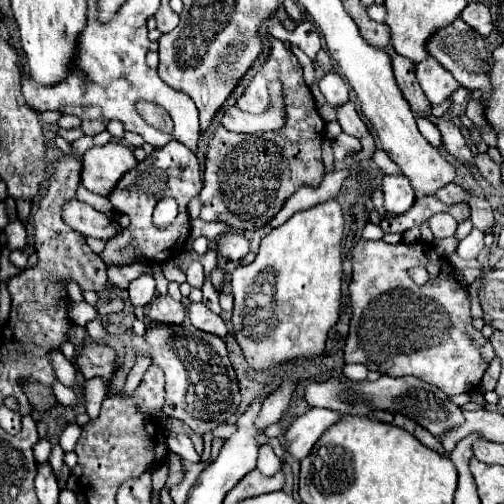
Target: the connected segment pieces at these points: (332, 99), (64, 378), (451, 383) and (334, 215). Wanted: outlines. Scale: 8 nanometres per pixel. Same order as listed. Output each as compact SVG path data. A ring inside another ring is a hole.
M336 72L326 74L320 82L320 92L324 94L326 102L332 106L342 106L348 102L348 94L350 94L350 86L344 82L342 76L338 76Z
M58 350L50 352L50 362L52 362L52 368L56 370L58 380L60 380L64 386L76 390L76 386L78 386L78 384L76 384L76 366L74 366L70 360L66 360L66 356L64 356L62 352L58 352Z
M358 240L352 250L352 282L350 282L350 302L352 318L350 330L344 346L346 364L364 364L368 370L390 376L416 376L428 384L438 386L448 396L474 392L480 386L484 370L488 368L482 360L478 348L468 340L474 336L478 344L488 340L480 330L472 326L470 298L466 290L458 286L452 278L452 268L446 258L440 258L430 244L386 244L384 240ZM414 266L424 266L430 272L430 280L418 286L410 280L408 270Z
M328 200L290 216L288 222L284 222L282 226L278 226L276 230L262 238L260 250L252 264L236 268L232 272L230 280L234 296L232 322L238 344L252 368L266 370L270 366L276 366L280 360L316 356L324 350L326 334L338 322L340 312L342 238L344 238L342 208L338 200Z

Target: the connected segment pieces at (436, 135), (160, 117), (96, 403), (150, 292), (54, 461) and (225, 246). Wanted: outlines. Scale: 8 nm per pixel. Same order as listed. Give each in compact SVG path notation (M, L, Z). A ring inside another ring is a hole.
M418 116L416 122L418 122L418 128L420 128L422 136L424 136L432 146L440 146L440 142L442 142L440 130L438 130L430 120L426 120L426 118L420 118L420 116Z
M140 102L140 104L138 104L138 112L142 114L142 118L144 118L146 122L150 122L150 124L156 122L156 128L158 128L158 130L172 130L172 124L170 124L172 120L170 120L168 112L162 110L160 106L154 106L154 104L150 104L150 102Z
M94 377L82 385L86 412L91 419L98 417L107 389L107 385L100 377Z
M140 276L134 282L130 282L128 286L130 292L130 302L134 306L146 306L152 302L152 298L156 296L156 288L154 288L154 278L152 276Z
M54 446L54 448L52 448L50 466L52 466L52 470L56 472L56 478L60 480L60 478L62 478L62 468L64 468L64 452L62 452L60 446Z
M226 232L218 238L218 256L230 262L238 262L250 252L250 242L240 232Z

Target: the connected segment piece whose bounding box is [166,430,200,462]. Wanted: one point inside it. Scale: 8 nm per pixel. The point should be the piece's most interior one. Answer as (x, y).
(178, 443)

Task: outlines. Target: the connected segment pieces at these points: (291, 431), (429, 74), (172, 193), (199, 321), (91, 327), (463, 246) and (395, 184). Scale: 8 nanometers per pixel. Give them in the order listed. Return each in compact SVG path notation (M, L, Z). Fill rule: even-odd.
M310 408L304 416L294 418L294 422L288 426L284 434L288 452L298 460L304 458L306 454L310 454L318 438L338 420L340 420L340 414L326 408Z
M430 56L416 64L416 76L422 86L422 92L426 94L426 98L430 100L432 106L442 104L458 88L458 82L450 76L450 72L444 70Z
M170 142L164 148L154 150L144 162L140 162L136 168L128 170L118 184L108 194L110 204L118 214L126 214L130 218L130 226L116 238L110 238L106 242L104 252L100 254L102 262L106 266L123 265L127 263L130 253L136 247L136 254L132 256L132 262L136 262L136 256L148 260L150 264L162 264L166 260L174 260L182 250L190 236L190 216L188 216L188 202L200 194L202 190L202 178L200 178L200 163L196 154L186 148L182 142ZM162 198L176 198L180 214L176 216L176 222L166 228L158 230L152 224L152 210Z
M190 304L188 318L190 318L192 326L196 326L202 332L216 334L218 338L224 338L228 334L224 320L218 314L214 314L210 308L206 308L204 304Z
M92 320L92 322L88 322L86 324L86 330L88 330L88 334L90 334L90 338L94 340L94 342L102 342L110 332L108 332L108 328L106 328L106 324L102 322L102 320Z
M472 228L472 232L464 240L460 240L456 252L464 260L472 260L480 254L482 248L484 248L484 234L478 228Z
M384 176L382 180L384 192L384 208L390 216L398 216L408 212L414 206L414 188L406 176Z

